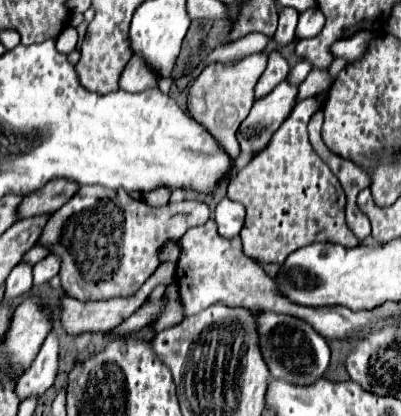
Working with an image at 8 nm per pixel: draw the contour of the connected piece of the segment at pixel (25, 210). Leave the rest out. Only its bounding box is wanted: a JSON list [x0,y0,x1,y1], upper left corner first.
[16,178,78,220]

